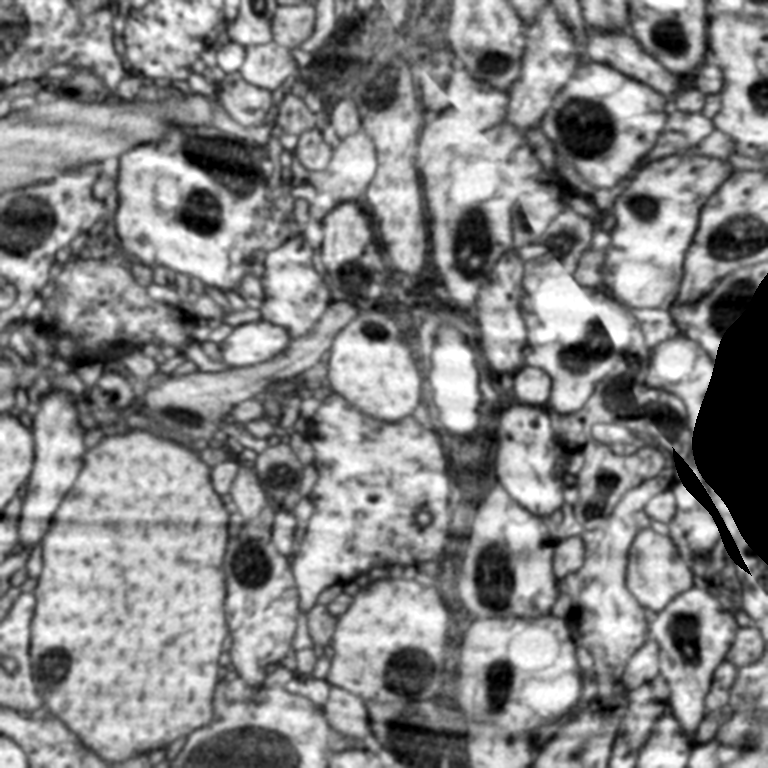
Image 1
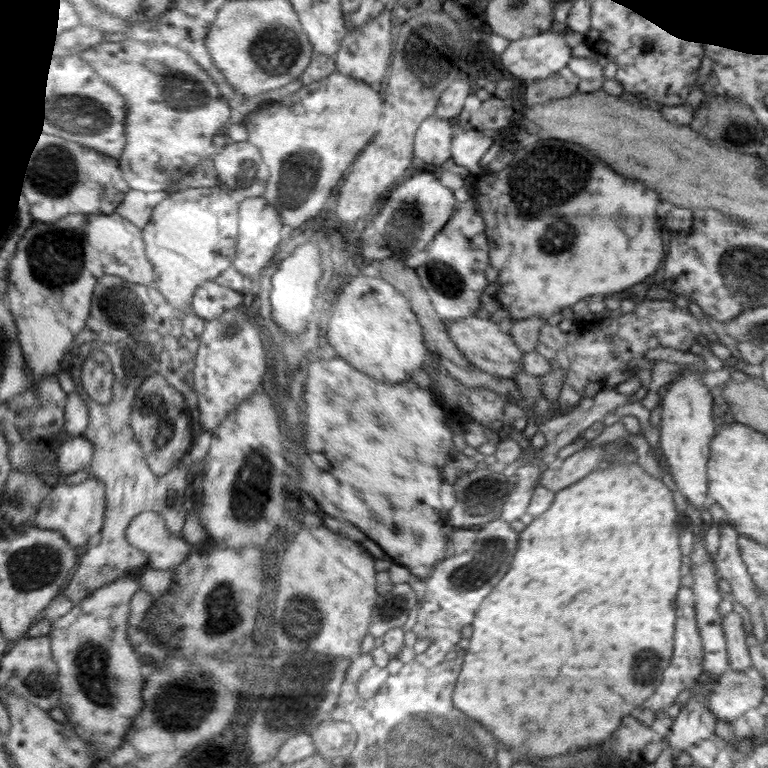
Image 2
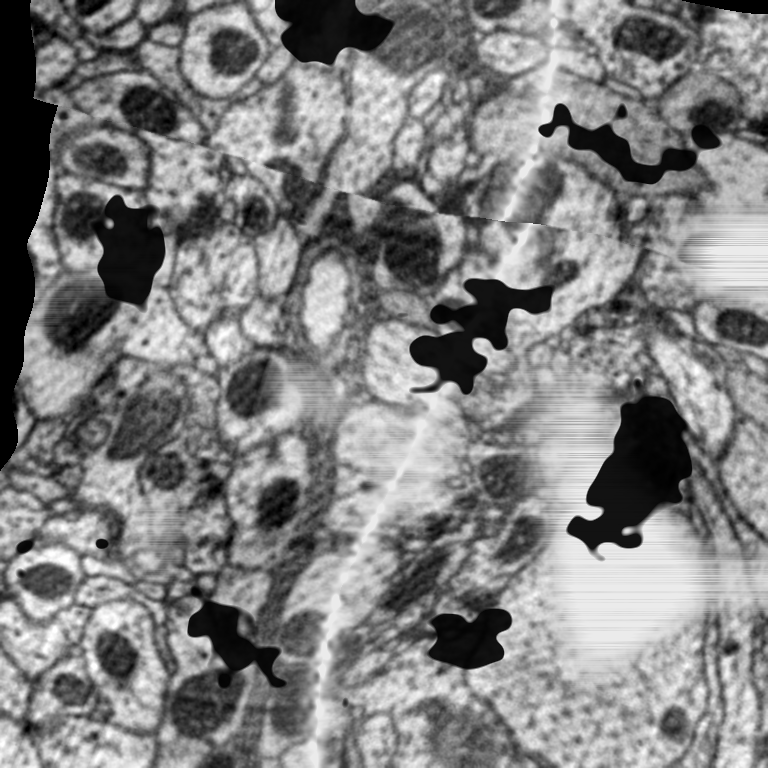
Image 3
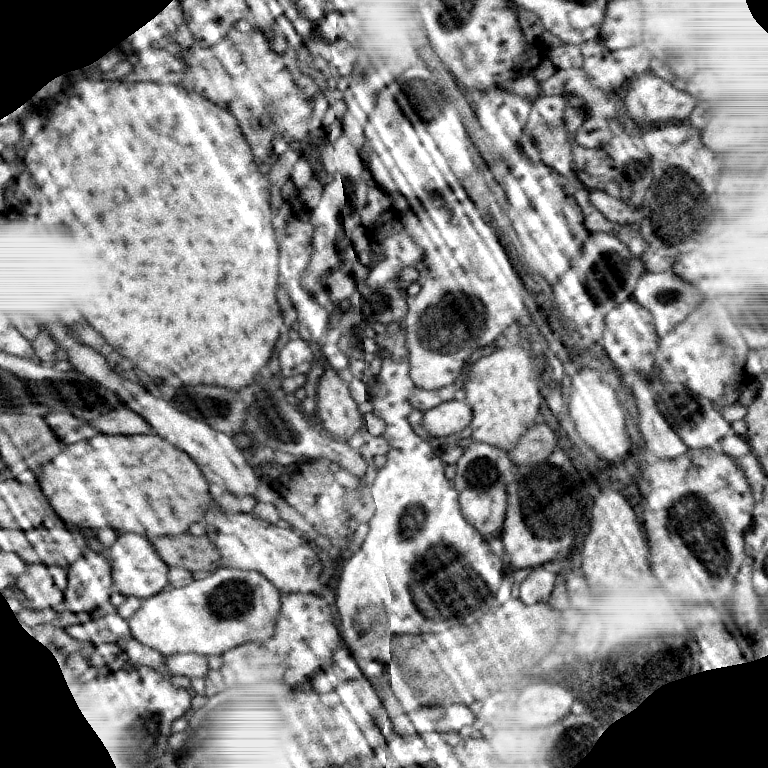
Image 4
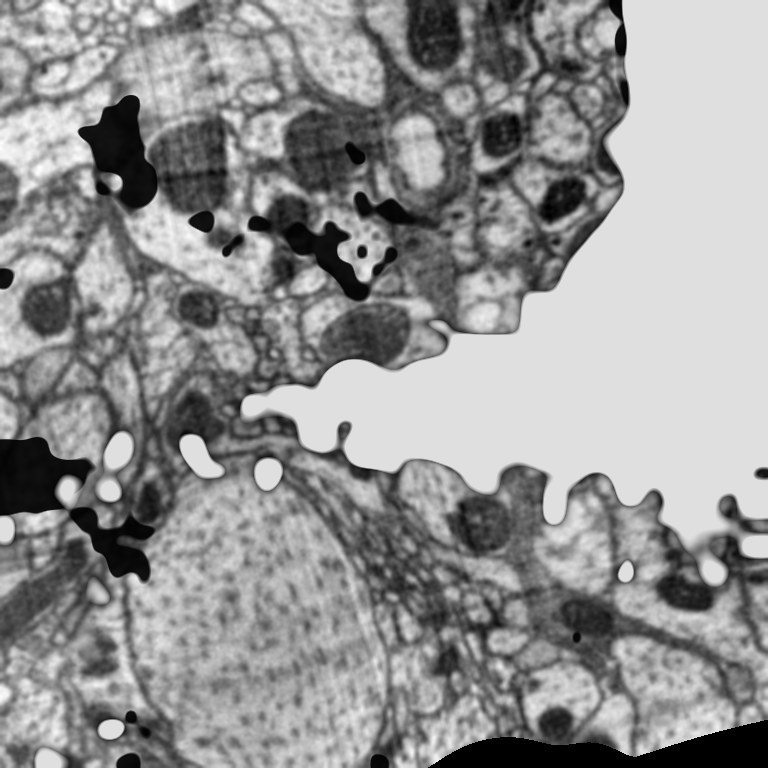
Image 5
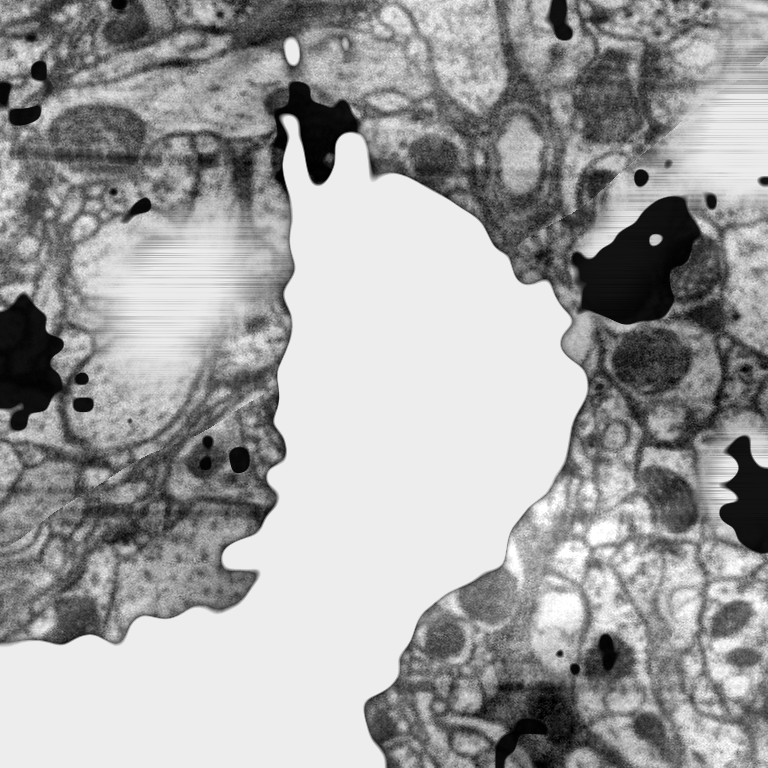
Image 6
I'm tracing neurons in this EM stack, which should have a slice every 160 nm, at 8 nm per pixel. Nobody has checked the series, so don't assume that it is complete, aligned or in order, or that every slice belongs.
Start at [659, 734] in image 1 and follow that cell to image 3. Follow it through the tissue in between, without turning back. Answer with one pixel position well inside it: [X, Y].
[93, 767]

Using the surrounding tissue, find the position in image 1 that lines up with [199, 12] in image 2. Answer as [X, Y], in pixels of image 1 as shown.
[671, 100]

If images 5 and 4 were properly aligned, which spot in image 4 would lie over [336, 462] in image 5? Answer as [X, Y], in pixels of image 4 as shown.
[329, 263]

